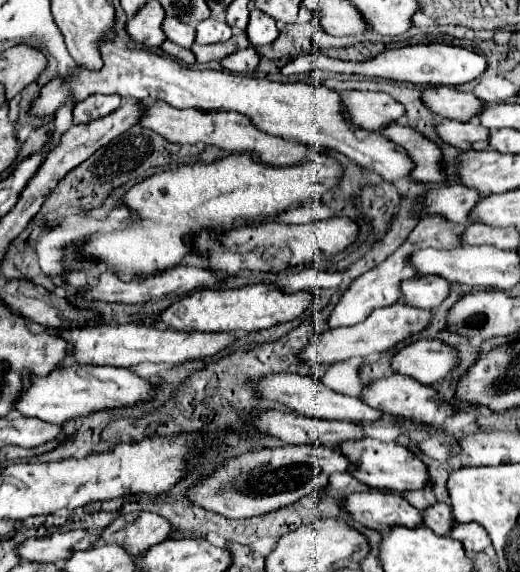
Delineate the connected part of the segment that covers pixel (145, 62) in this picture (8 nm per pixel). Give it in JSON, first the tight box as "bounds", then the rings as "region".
{"bounds":[31,41,415,183],"region":[[[113,41],[101,45],[101,57],[105,61],[101,71],[75,67],[73,79],[55,79],[45,85],[39,97],[33,101],[31,113],[39,117],[55,113],[67,103],[69,97],[73,97],[73,101],[77,103],[91,93],[115,93],[123,101],[165,101],[177,109],[193,107],[199,111],[237,111],[241,115],[247,115],[257,129],[263,129],[269,135],[297,137],[311,145],[335,149],[357,161],[363,169],[375,171],[389,183],[411,177],[411,171],[415,169],[415,163],[403,147],[385,139],[381,133],[367,131],[355,125],[339,93],[329,87],[313,87],[309,83],[273,83],[267,79],[243,77],[229,71],[197,71],[183,67],[183,63],[167,55],[157,55],[145,49],[125,49]]]}

